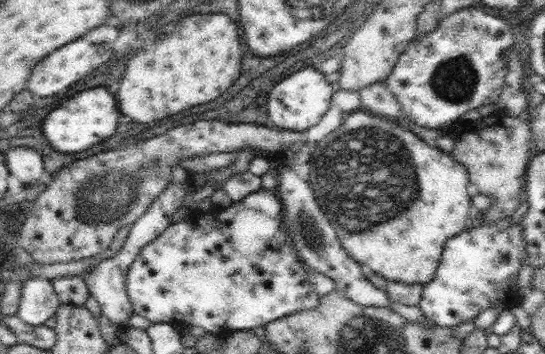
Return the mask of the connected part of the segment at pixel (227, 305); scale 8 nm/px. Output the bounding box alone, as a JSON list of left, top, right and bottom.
[126,188,321,337]

